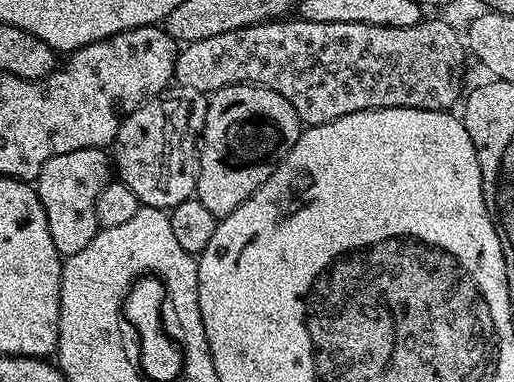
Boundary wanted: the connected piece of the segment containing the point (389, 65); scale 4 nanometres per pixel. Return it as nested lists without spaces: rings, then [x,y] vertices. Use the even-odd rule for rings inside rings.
[[[274,20],[272,22],[261,22],[258,26],[248,26],[239,28],[235,32],[223,32],[220,36],[210,36],[207,40],[195,40],[182,45],[177,51],[175,68],[173,69],[173,82],[183,88],[195,88],[201,94],[212,95],[214,90],[222,90],[225,86],[265,86],[268,90],[279,92],[283,100],[295,108],[295,112],[300,116],[302,123],[306,127],[327,124],[331,120],[339,120],[339,116],[347,116],[355,112],[364,110],[382,110],[383,108],[419,108],[420,110],[444,110],[448,111],[453,105],[458,105],[462,97],[463,90],[457,87],[457,69],[465,62],[467,50],[463,45],[463,38],[457,35],[457,30],[449,22],[428,22],[422,20],[416,26],[376,26],[375,24],[355,24],[354,22],[306,22],[296,20]]]

